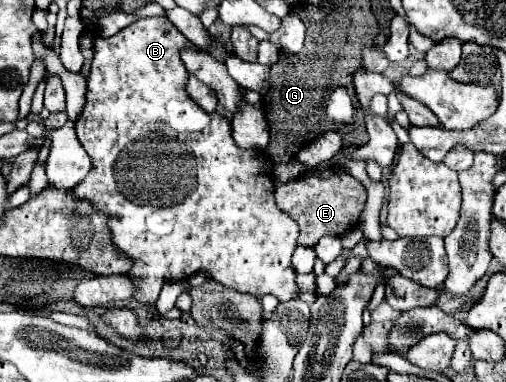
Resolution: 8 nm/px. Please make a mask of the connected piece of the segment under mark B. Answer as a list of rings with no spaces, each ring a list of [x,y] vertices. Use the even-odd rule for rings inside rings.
[[[147,17],[147,19],[137,19],[135,23],[131,23],[129,27],[121,29],[117,35],[113,37],[95,37],[95,55],[93,55],[93,63],[91,63],[91,75],[87,79],[87,103],[79,115],[79,119],[75,121],[75,129],[77,129],[77,137],[81,141],[81,145],[85,147],[85,151],[89,153],[89,157],[93,159],[93,169],[89,171],[89,175],[73,189],[75,197],[85,197],[93,203],[95,209],[103,211],[109,215],[109,229],[113,233],[113,243],[127,255],[131,255],[135,259],[135,265],[131,267],[129,275],[133,273],[135,277],[141,277],[145,281],[141,283],[141,289],[137,291],[135,299],[145,303],[147,297],[153,295],[157,283],[165,283],[165,281],[181,281],[185,277],[191,277],[199,271],[209,273],[217,283],[231,287],[235,291],[241,293],[251,293],[255,297],[263,297],[267,293],[275,295],[279,301],[289,301],[299,297],[301,289],[295,283],[295,269],[291,265],[291,257],[293,251],[297,247],[297,237],[299,237],[299,227],[297,223],[283,213],[277,205],[275,205],[275,185],[271,179],[271,159],[265,151],[245,151],[239,149],[231,137],[231,121],[225,119],[219,113],[203,113],[203,109],[199,109],[199,105],[195,105],[195,101],[191,101],[191,97],[187,97],[187,69],[179,57],[179,49],[187,49],[193,43],[173,25],[169,23],[169,19],[161,19],[161,17]]]

